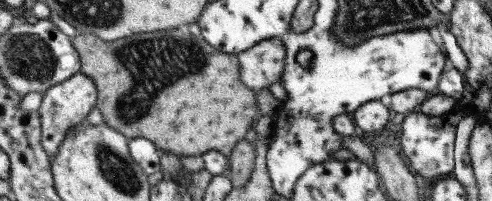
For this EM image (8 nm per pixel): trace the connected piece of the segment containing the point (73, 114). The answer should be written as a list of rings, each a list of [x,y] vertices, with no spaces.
[[[78,72],[75,76],[68,78],[64,83],[56,84],[43,94],[41,105],[38,108],[41,124],[41,145],[48,153],[49,159],[55,159],[66,131],[75,128],[77,124],[84,123],[87,120],[88,113],[92,107],[96,106],[98,92],[94,82]]]

